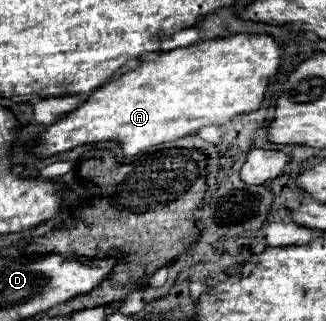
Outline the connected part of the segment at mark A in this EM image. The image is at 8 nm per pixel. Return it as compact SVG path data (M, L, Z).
M236 33L230 37L198 41L194 45L178 47L168 53L158 53L156 59L142 61L136 69L112 79L108 85L102 85L86 99L86 103L82 103L82 107L78 107L68 117L50 125L42 133L42 139L34 149L34 153L38 157L48 157L74 149L78 145L114 139L122 145L124 157L134 157L140 151L146 151L160 143L192 135L206 125L224 125L234 117L248 115L260 109L266 89L270 87L270 81L278 73L282 55L284 55L284 45L266 33L260 35Z

